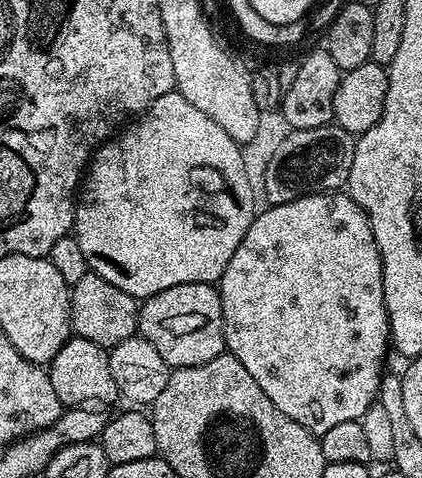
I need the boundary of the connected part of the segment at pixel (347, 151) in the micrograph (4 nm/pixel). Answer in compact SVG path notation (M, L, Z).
M337 124L307 130L291 130L287 139L274 151L268 163L267 175L264 176L264 190L267 192L269 205L288 204L288 200L296 200L305 194L328 194L341 191L352 172L355 141L355 135L349 134Z

